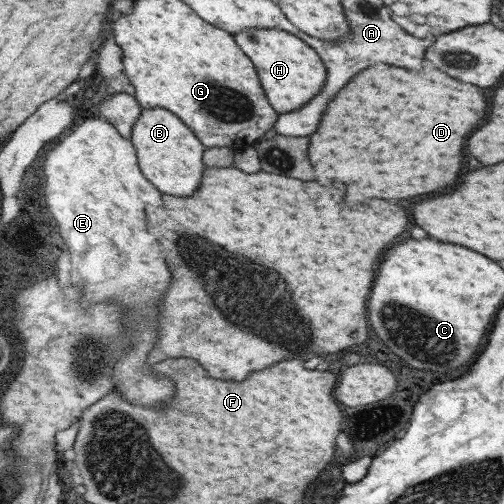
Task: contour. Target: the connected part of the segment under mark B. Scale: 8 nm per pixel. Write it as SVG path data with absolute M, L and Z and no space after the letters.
M162 107L142 109L134 121L131 141L136 149L137 161L143 175L163 194L189 197L202 178L205 146L173 112Z

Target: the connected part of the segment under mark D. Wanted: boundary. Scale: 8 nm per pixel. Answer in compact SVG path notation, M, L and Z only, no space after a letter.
M386 64L368 66L366 70L356 74L356 78L352 78L348 82L348 86L344 86L328 102L328 106L326 106L326 110L322 114L322 122L320 122L318 130L310 136L308 156L310 156L310 162L312 162L314 172L316 172L316 182L320 182L320 184L326 184L326 182L342 182L342 184L346 184L346 198L350 198L350 202L354 202L354 204L358 204L362 200L368 200L368 198L416 198L416 196L424 196L424 194L442 192L442 190L446 190L446 188L450 188L450 186L454 186L458 182L456 176L460 174L460 168L464 164L462 162L464 140L466 140L466 136L470 132L474 132L484 122L486 106L488 106L486 96L482 94L482 90L478 86L472 86L472 84L466 84L466 82L458 82L458 80L446 76L444 72L436 70L436 68L432 68L432 70L424 68L424 70L416 72L416 70L404 70L404 68L386 66Z

